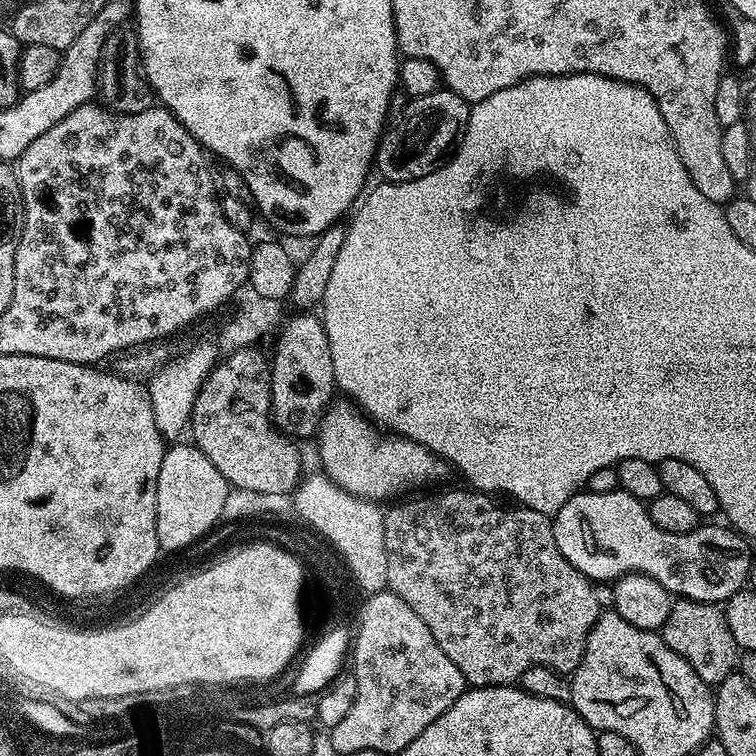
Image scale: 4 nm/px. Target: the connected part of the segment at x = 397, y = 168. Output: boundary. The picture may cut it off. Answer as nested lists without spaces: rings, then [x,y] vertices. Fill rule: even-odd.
[[[437,90],[417,100],[409,99],[402,116],[381,135],[380,143],[376,145],[374,168],[380,171],[379,179],[401,184],[426,178],[426,174],[441,168],[456,154],[468,129],[471,113],[469,101],[447,90]]]

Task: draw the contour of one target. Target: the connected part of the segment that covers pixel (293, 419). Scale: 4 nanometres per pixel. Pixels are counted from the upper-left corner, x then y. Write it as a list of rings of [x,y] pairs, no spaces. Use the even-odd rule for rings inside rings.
[[[300,310],[295,314],[297,316],[292,316],[279,325],[276,349],[270,352],[272,382],[270,415],[277,429],[289,438],[315,437],[320,417],[329,403],[327,400],[331,398],[332,392],[337,391],[334,362],[330,358],[330,342],[323,319],[319,315],[311,316],[313,313],[308,310]]]

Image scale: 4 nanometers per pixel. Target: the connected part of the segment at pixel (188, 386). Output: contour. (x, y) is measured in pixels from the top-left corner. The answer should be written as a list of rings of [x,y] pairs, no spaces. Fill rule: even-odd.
[[[211,339],[210,341],[200,340],[197,344],[190,345],[177,360],[175,358],[169,359],[151,375],[146,387],[150,394],[150,402],[154,406],[154,422],[165,441],[179,441],[183,437],[180,435],[183,432],[185,435],[189,431],[194,402],[198,398],[198,390],[202,390],[206,378],[217,363],[217,345]]]

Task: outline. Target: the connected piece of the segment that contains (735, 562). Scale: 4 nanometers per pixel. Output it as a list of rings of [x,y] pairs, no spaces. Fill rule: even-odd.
[[[581,490],[554,513],[552,529],[554,538],[558,542],[558,550],[562,550],[566,562],[570,562],[570,566],[577,568],[582,575],[593,582],[599,580],[615,582],[619,576],[641,572],[657,580],[667,592],[672,593],[673,597],[720,604],[747,585],[750,558],[754,552],[753,549],[748,549],[751,548],[749,541],[739,532],[728,526],[719,528],[712,523],[716,522],[705,523],[686,534],[674,534],[662,530],[652,521],[643,500],[619,490],[615,492]]]

